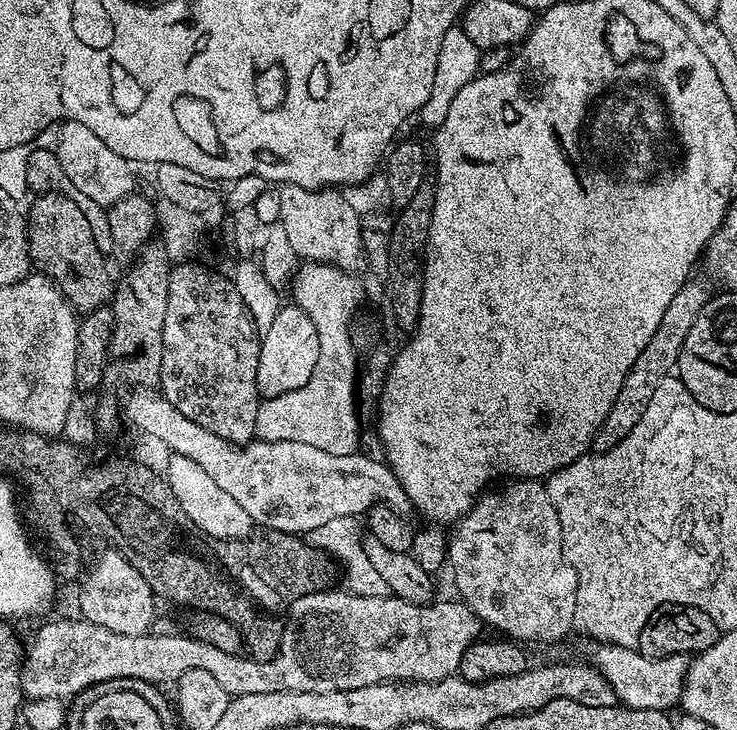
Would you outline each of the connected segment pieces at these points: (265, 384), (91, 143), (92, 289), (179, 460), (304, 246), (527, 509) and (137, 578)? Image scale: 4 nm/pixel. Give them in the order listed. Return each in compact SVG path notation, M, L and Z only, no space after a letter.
M288 302L285 308L278 309L260 338L256 387L261 397L281 396L290 390L298 390L298 386L306 386L310 374L314 374L319 349L318 330L314 330L314 322L310 322L295 302Z
M66 120L59 125L54 151L62 170L66 170L66 178L70 178L70 182L74 182L74 186L94 202L111 206L137 191L133 165L126 158L114 154L114 150L110 150L110 146L90 130L90 126L82 126L82 122Z
M45 192L35 197L32 209L27 209L26 223L28 225L28 259L36 264L43 275L51 278L69 304L77 313L87 314L95 308L105 307L114 295L114 276L108 273L105 253L98 250L94 242L94 230L90 230L90 222L86 222L86 214L78 210L78 206L70 198L57 192Z
M177 455L171 459L166 479L192 525L206 536L218 540L243 538L253 531L254 525L246 510L242 510L242 506L238 506L238 502L234 502L234 498L230 498L230 494L226 494L226 490L222 490L222 486L218 486L218 482L214 482L214 478L210 478L202 466L198 466L198 462Z
M294 184L279 185L281 194L280 223L286 228L286 238L294 246L297 257L304 262L332 264L343 272L359 273L364 264L364 236L362 218L346 202L343 191L335 187L317 190Z
M513 479L505 483L501 492L488 490L481 495L479 501L470 509L455 525L456 537L448 540L448 555L446 557L447 567L452 567L452 580L456 583L459 599L468 605L468 609L478 617L485 625L497 628L497 633L511 638L517 642L524 640L560 640L574 628L574 606L576 605L576 595L578 594L578 574L574 566L570 566L568 559L564 557L564 547L562 546L562 526L558 522L558 510L550 502L550 494L547 487L539 479L521 480Z
M108 546L105 552L96 556L96 561L87 565L82 576L84 593L80 596L79 615L98 626L106 626L106 630L114 630L114 634L145 635L153 627L157 619L157 597L146 579L130 564L115 547Z

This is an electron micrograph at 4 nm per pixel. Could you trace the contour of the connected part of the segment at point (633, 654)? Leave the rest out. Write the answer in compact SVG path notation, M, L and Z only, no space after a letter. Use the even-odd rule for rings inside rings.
M595 642L587 646L587 663L602 673L606 682L610 682L617 701L623 707L668 712L679 705L680 695L684 692L684 679L688 676L689 657L670 654L666 658L646 658L636 648Z

